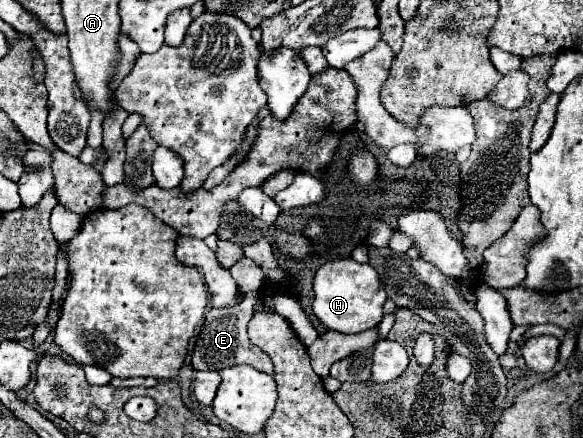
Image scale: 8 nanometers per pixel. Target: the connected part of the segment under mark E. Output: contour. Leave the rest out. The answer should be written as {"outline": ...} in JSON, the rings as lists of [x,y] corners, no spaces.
{"outline":[[[249,293],[243,297],[243,301],[231,309],[211,309],[207,315],[205,315],[205,323],[201,327],[201,333],[197,337],[197,343],[195,343],[195,349],[193,349],[193,369],[197,371],[205,371],[205,369],[225,369],[229,365],[237,365],[237,363],[247,363],[255,369],[261,369],[269,375],[273,375],[273,367],[271,367],[271,361],[267,359],[267,355],[251,345],[249,337],[247,337],[247,323],[249,319],[253,317],[253,309],[255,309],[255,303],[257,303],[257,293]]]}

